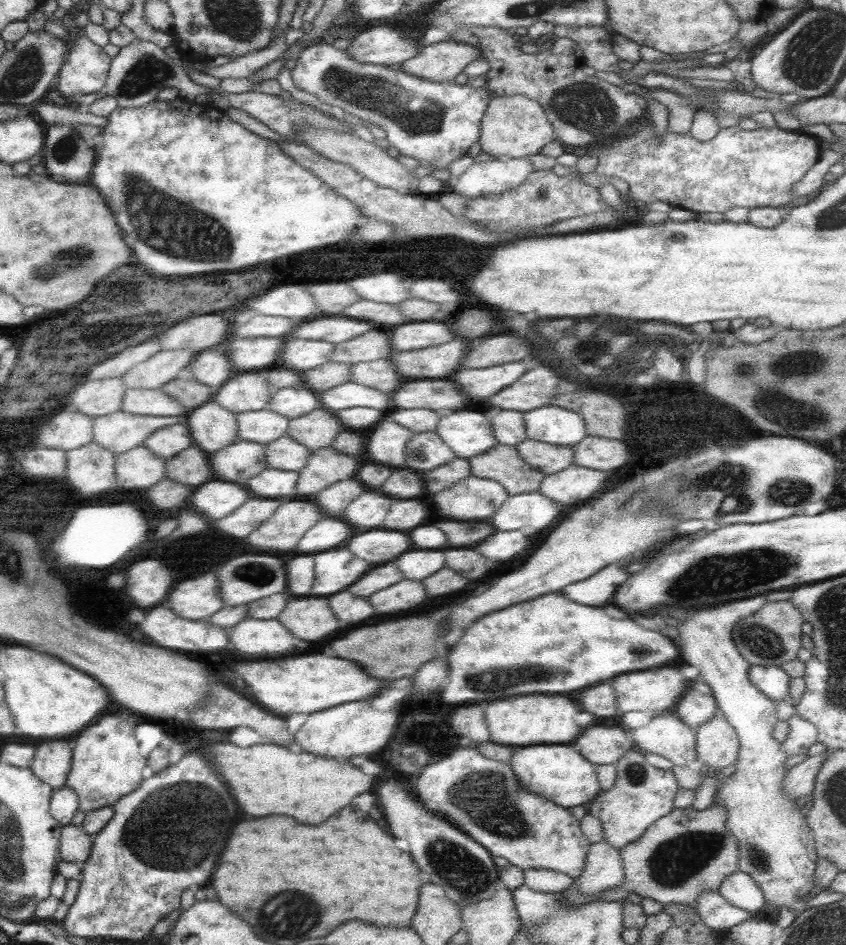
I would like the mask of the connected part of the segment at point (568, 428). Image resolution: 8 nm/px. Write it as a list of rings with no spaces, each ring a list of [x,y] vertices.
[[[543,406],[523,413],[525,438],[555,446],[573,446],[586,436],[581,416],[563,407]]]

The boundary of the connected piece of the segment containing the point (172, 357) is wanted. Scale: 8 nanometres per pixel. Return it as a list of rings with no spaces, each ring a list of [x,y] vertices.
[[[161,350],[153,353],[147,360],[134,364],[121,376],[125,389],[161,389],[163,384],[175,379],[193,360],[195,352],[189,350]]]

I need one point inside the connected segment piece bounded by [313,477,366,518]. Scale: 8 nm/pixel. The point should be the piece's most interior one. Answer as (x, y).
(332, 500)

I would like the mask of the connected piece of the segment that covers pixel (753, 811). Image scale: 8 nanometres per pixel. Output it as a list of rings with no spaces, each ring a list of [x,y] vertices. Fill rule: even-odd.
[[[753,596],[745,600],[730,601],[727,604],[713,606],[713,608],[697,608],[697,610],[687,611],[687,616],[683,621],[677,621],[676,644],[679,650],[679,657],[689,666],[699,668],[697,678],[703,681],[713,694],[715,699],[716,712],[719,712],[727,724],[735,730],[738,738],[738,751],[734,760],[735,769],[733,773],[717,787],[713,804],[719,804],[725,808],[725,828],[727,832],[735,838],[739,859],[737,859],[736,871],[745,874],[762,892],[765,905],[774,906],[780,913],[792,915],[797,910],[801,910],[808,902],[808,892],[814,886],[814,871],[817,856],[815,856],[815,843],[811,829],[805,823],[803,809],[797,809],[795,800],[789,799],[787,795],[781,793],[781,780],[787,772],[783,767],[786,757],[781,749],[780,742],[771,737],[773,726],[778,721],[775,717],[775,703],[767,696],[764,696],[747,677],[747,670],[750,664],[739,654],[733,640],[731,640],[730,630],[740,619],[755,610],[759,610],[765,602],[765,596]]]

